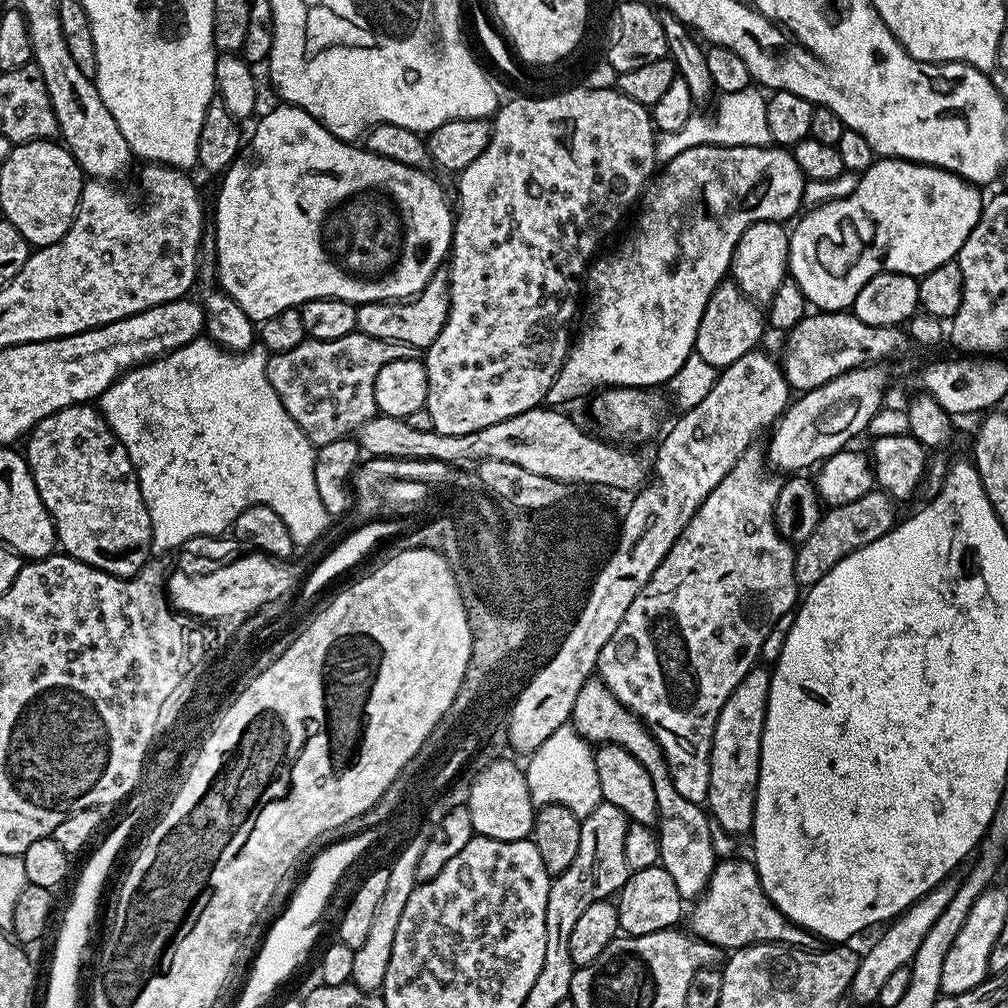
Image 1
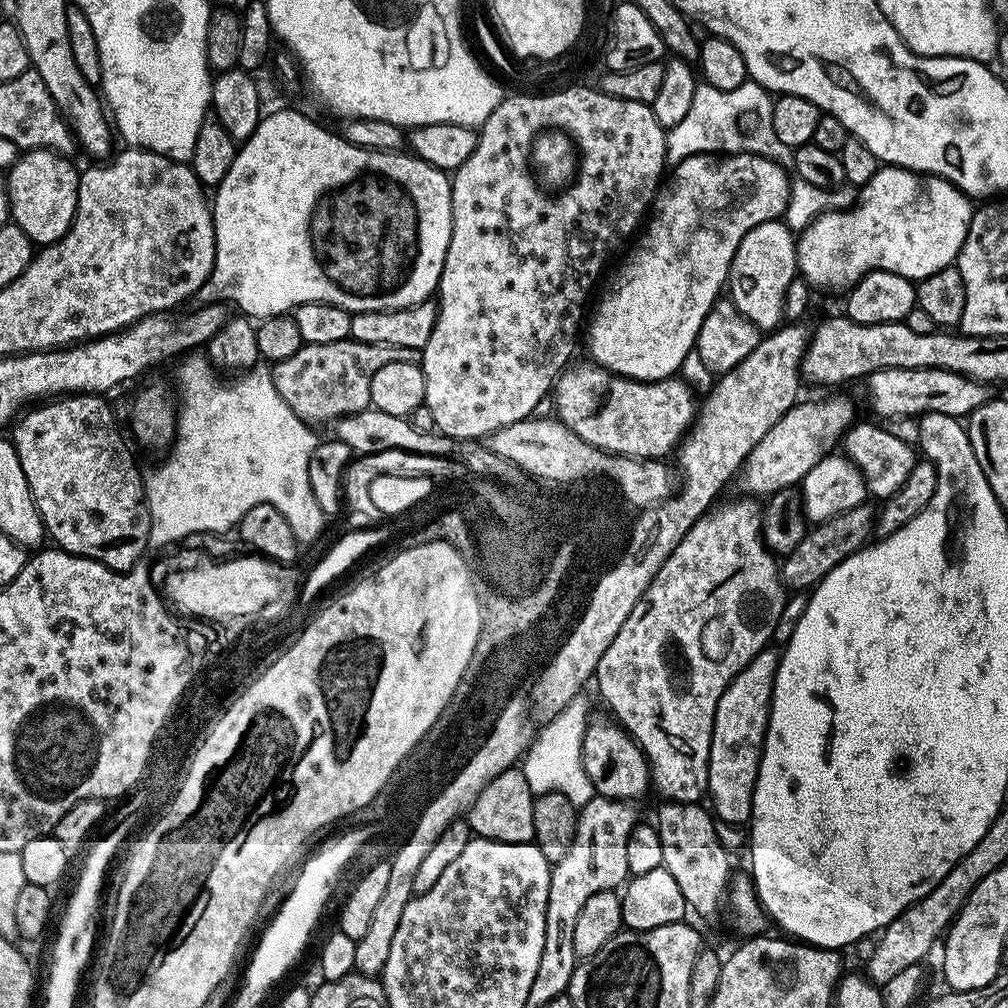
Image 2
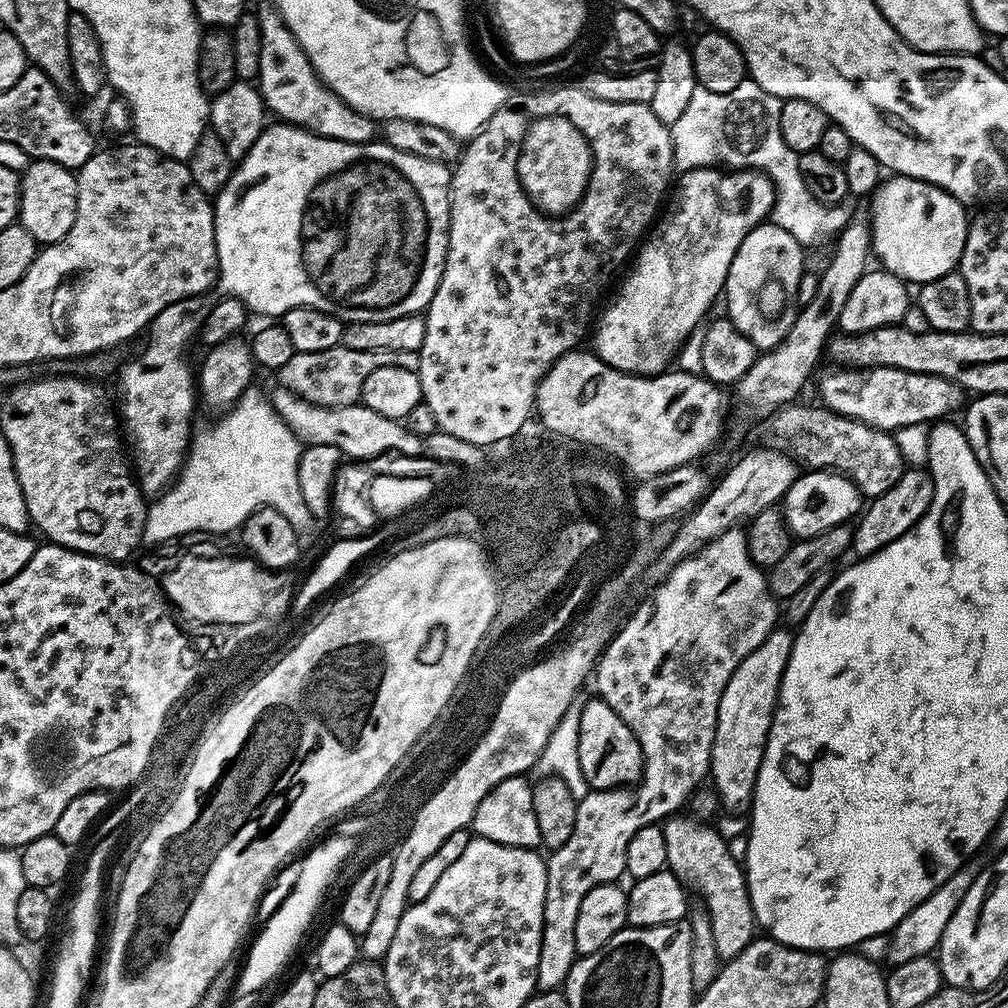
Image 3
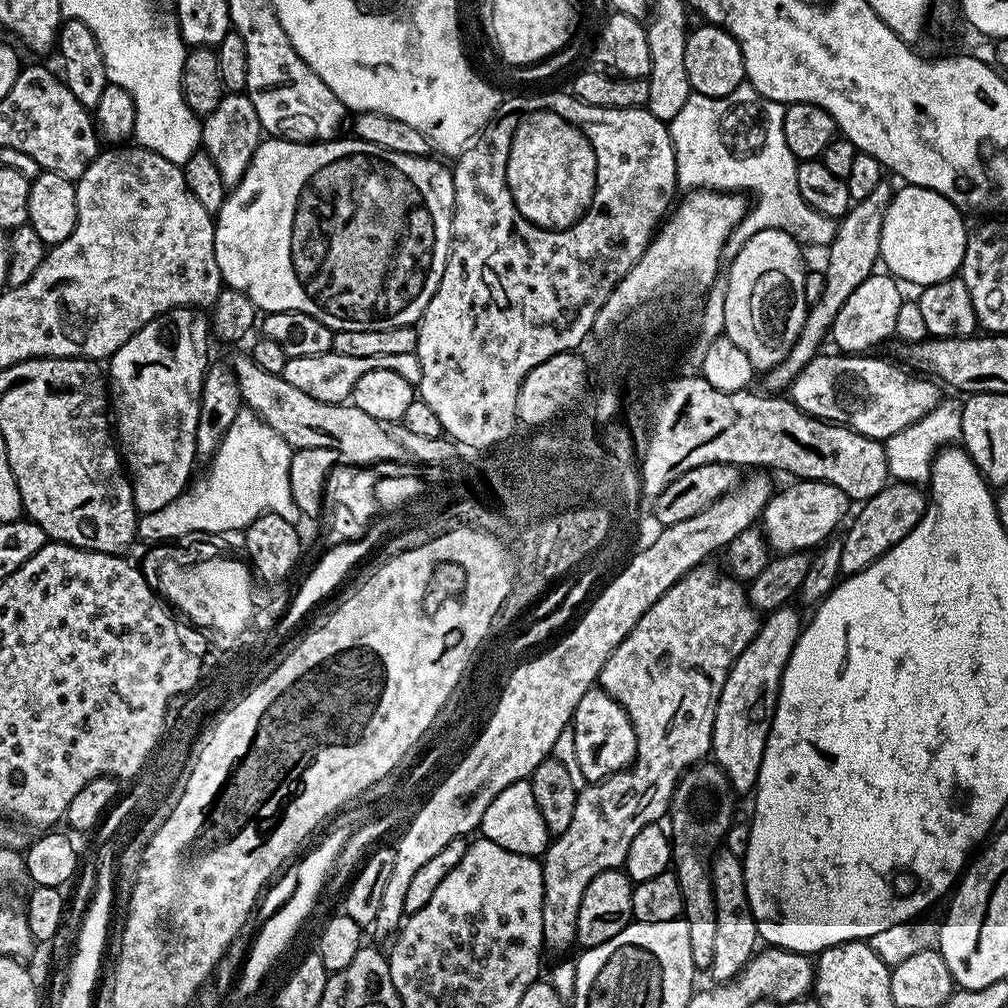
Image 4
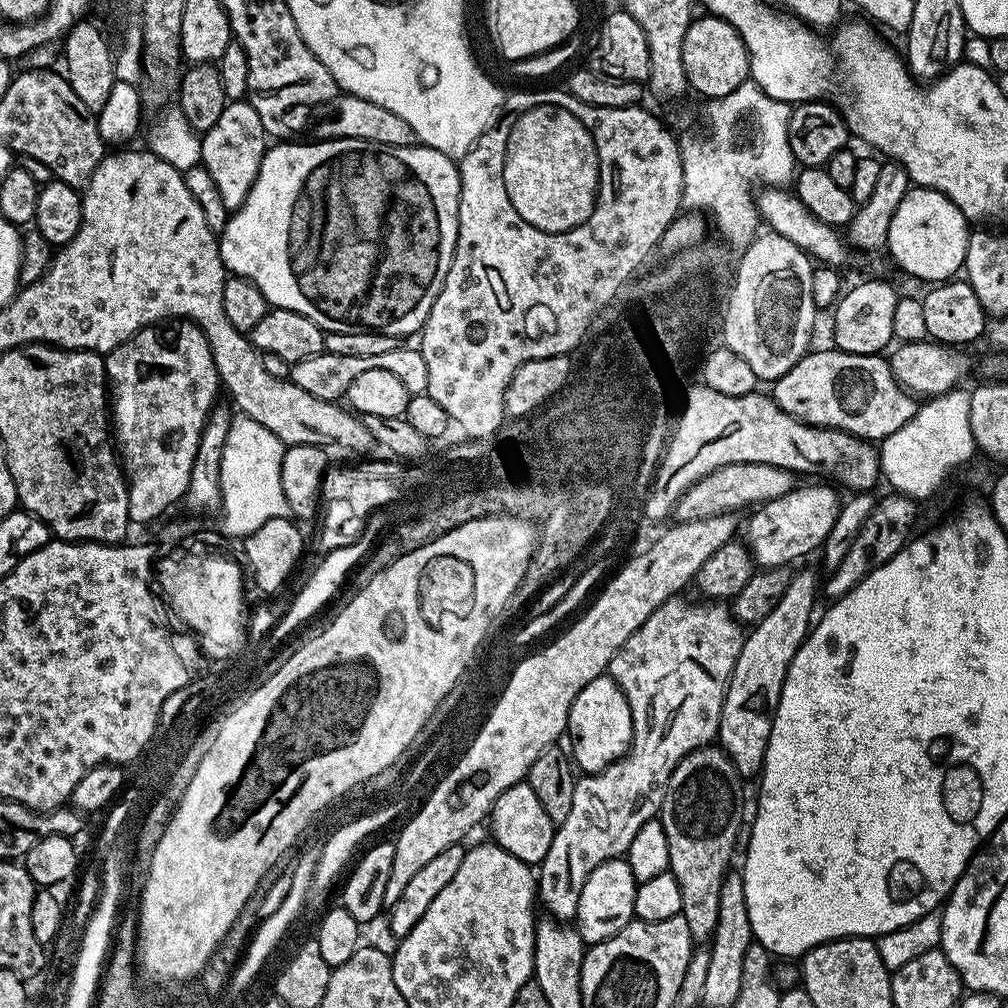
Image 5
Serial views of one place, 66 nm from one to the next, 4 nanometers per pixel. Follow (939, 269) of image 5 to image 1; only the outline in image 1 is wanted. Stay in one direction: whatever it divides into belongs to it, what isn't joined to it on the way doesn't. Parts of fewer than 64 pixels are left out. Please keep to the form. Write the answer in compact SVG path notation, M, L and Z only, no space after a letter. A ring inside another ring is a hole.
M877 158L866 171L859 173L859 178L858 190L854 190L854 194L850 194L850 198L842 198L838 202L819 204L818 207L805 211L795 221L795 224L797 223L796 229L791 229L788 238L790 278L794 282L798 282L798 286L802 286L802 294L807 298L809 305L821 312L842 312L851 309L858 290L862 290L862 286L866 286L866 282L870 282L870 278L874 278L879 272L897 272L898 274L919 278L938 266L955 261L960 255L960 248L966 242L966 238L970 238L970 230L974 230L974 226L980 217L982 196L980 200L979 194L976 193L979 191L960 176L955 176L954 173L941 168L932 168L929 164L916 164L912 160Z

